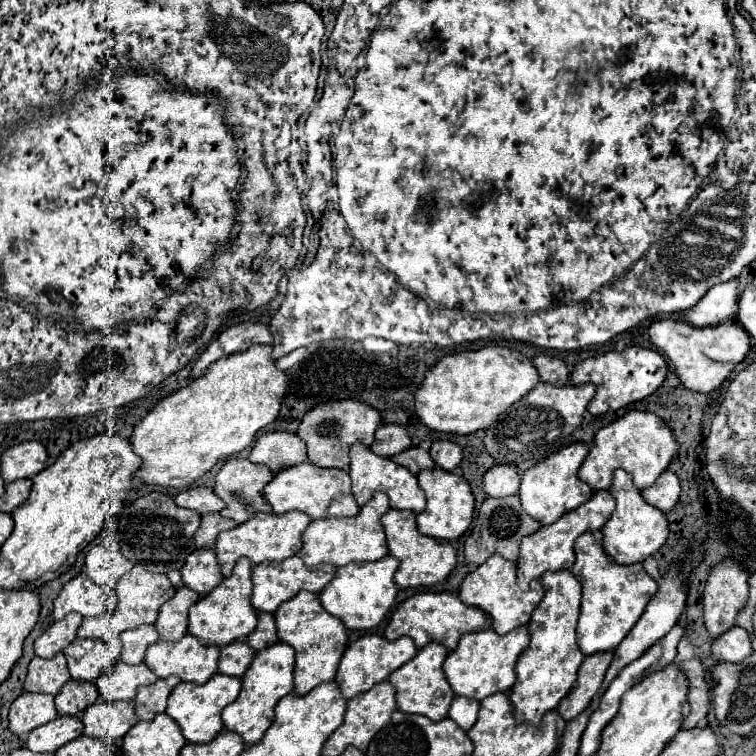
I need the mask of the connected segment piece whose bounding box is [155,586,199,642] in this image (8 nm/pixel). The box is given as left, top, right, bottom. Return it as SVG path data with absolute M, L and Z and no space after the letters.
M183 586L175 592L175 596L169 602L161 606L159 618L155 622L155 628L161 640L177 642L187 634L187 610L197 600L199 600L199 594Z

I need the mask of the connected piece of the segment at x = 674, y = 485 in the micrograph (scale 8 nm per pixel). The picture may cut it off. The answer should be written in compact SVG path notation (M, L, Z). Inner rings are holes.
M665 470L657 482L645 490L641 490L641 496L645 502L653 504L655 508L659 508L661 512L669 512L677 500L679 500L679 492L681 492L681 486L679 486L679 478Z

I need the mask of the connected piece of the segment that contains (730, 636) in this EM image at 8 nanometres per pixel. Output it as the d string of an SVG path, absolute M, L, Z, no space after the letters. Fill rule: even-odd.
M733 626L713 640L711 652L717 662L733 662L733 664L741 662L753 652L751 638L745 630L741 630L739 626Z

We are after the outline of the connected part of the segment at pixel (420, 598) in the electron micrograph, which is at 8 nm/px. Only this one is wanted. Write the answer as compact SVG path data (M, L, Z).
M425 592L425 594L411 596L397 606L397 610L393 612L385 628L385 638L391 642L401 636L409 636L419 650L427 642L435 640L435 642L441 642L447 650L455 650L463 634L485 630L485 628L491 628L491 618L483 610L467 606L457 596L451 596L447 592Z

